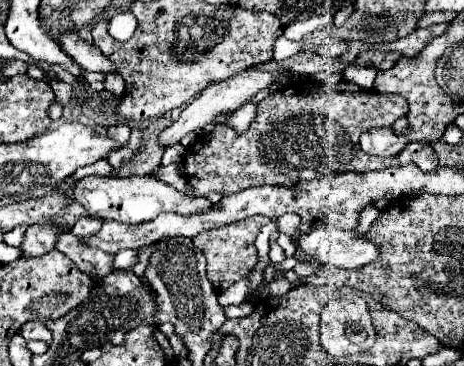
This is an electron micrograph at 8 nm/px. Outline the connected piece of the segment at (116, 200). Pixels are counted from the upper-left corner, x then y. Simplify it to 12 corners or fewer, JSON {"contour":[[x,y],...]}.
{"contour":[[155,176],[77,182],[75,202],[101,220],[139,224],[161,212],[209,212]]}

